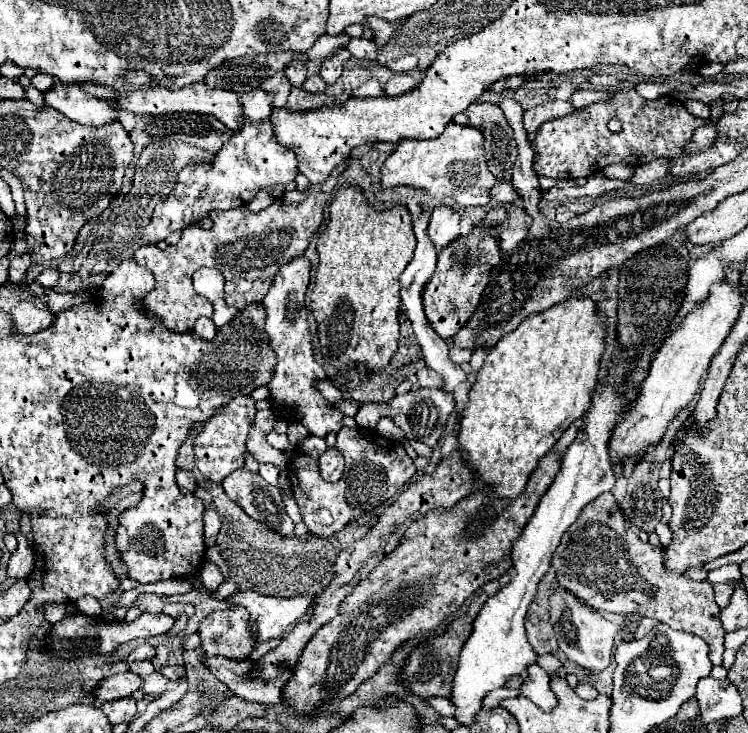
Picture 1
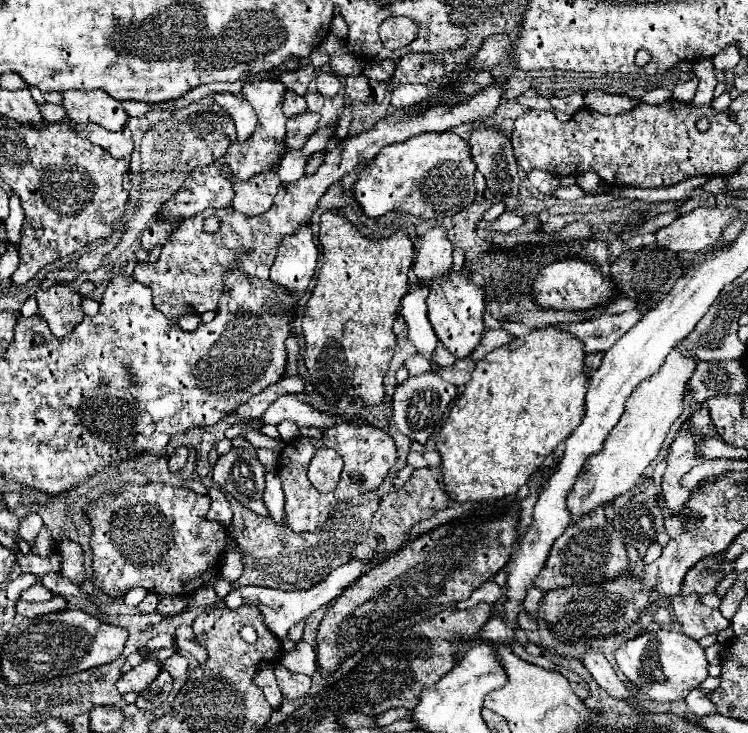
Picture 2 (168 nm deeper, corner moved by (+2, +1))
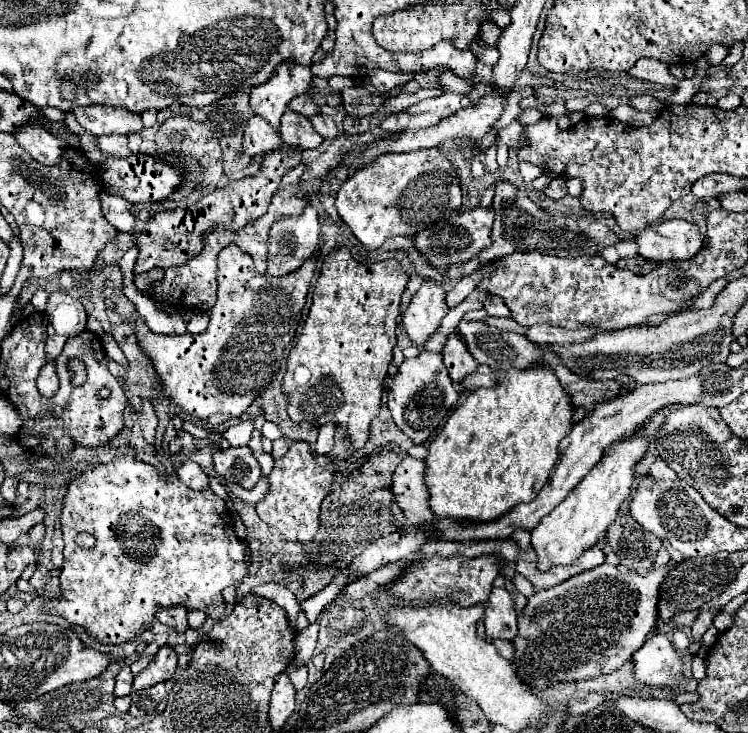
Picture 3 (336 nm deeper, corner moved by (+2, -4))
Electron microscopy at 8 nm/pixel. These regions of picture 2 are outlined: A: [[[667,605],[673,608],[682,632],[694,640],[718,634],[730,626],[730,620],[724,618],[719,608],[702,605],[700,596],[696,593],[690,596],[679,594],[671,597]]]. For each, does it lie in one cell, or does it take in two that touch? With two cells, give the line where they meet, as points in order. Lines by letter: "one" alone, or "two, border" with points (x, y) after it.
A: one

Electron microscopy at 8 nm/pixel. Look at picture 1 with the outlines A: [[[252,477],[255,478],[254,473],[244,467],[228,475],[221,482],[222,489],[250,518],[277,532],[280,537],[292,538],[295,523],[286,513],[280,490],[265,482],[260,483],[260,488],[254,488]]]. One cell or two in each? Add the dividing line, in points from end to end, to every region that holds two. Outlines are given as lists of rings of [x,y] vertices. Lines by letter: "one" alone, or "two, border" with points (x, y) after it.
A: one

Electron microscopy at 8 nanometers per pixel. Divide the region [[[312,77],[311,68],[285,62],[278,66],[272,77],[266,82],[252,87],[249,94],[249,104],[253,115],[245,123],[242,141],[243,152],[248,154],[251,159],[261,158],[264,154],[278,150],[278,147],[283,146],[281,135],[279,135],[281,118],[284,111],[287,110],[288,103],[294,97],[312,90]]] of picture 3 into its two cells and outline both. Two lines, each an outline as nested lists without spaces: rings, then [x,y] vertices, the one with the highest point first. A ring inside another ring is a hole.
[[[281,63],[271,78],[252,87],[249,104],[253,115],[264,118],[274,131],[279,131],[288,103],[299,94],[312,90],[312,77],[311,68],[307,66]]]
[[[252,115],[245,123],[242,148],[251,159],[261,158],[266,153],[283,146],[279,131],[268,124],[264,118]]]

